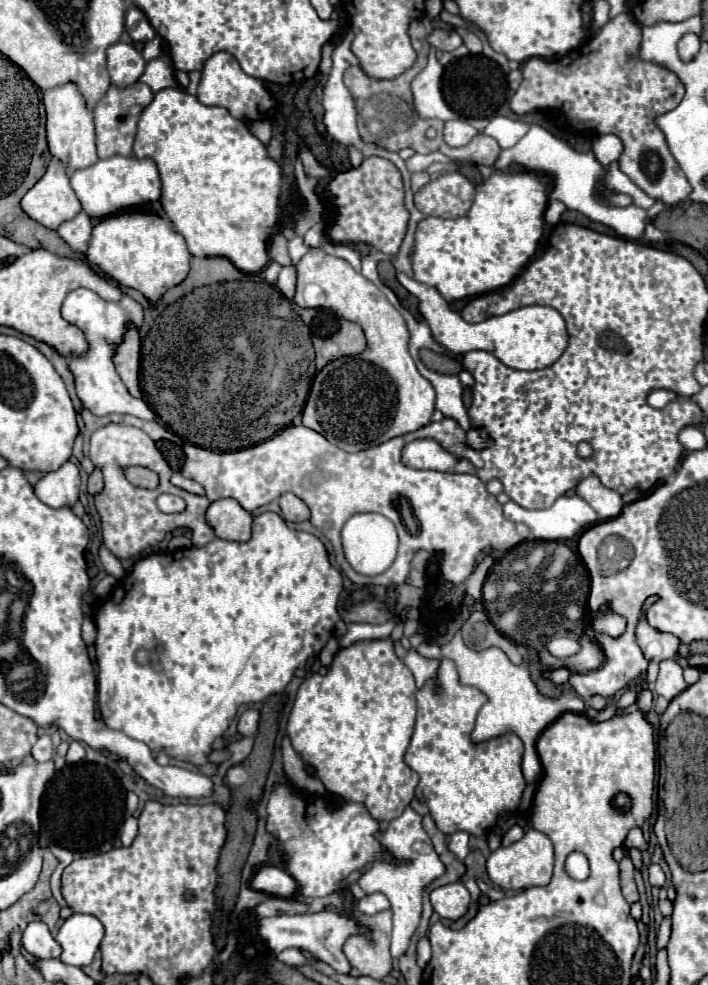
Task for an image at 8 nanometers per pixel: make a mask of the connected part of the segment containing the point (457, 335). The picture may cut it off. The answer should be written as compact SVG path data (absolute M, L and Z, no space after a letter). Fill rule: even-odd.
M398 272L396 278L412 296L418 298L418 310L424 316L424 320L428 322L434 338L444 348L448 348L452 354L466 354L470 350L488 350L510 368L540 370L540 368L554 364L562 356L562 352L568 344L564 318L554 308L524 306L524 308L512 310L504 316L494 316L494 318L488 318L478 324L468 324L458 312L450 310L450 306L442 298L442 294L438 290L434 290L432 286L410 280L404 272Z

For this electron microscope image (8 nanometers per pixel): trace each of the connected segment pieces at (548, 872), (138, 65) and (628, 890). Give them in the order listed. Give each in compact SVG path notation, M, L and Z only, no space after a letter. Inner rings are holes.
M532 828L518 842L494 850L486 862L488 878L502 890L526 890L532 886L546 886L552 880L552 868L554 868L554 846L546 834Z
M116 42L106 50L106 54L108 54L108 74L112 86L116 88L132 86L144 74L146 62L132 44Z
M624 858L620 862L620 886L622 886L622 894L628 904L638 902L638 890L636 890L636 882L634 882L634 866L632 866L630 858Z

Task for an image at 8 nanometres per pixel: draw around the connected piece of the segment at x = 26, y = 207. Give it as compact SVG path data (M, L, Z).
M50 162L46 174L24 194L22 210L38 224L58 230L62 222L68 222L80 214L80 202L70 188L62 162Z

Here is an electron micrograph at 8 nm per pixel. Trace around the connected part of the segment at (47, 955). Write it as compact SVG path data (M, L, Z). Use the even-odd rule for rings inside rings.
M30 922L24 936L22 936L22 946L26 952L40 960L52 960L60 958L60 944L52 938L48 926L44 922Z

